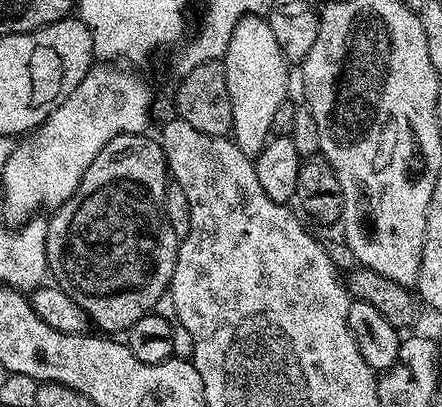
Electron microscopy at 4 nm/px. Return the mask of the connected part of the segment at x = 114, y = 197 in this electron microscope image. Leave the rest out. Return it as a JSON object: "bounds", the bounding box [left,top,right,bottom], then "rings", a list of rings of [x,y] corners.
{"bounds":[46,134,180,333],"rings":[[[147,134],[114,137],[114,141],[110,141],[110,145],[106,145],[106,149],[102,149],[102,153],[98,153],[98,157],[94,157],[94,161],[90,161],[90,169],[86,169],[86,173],[82,177],[76,192],[62,206],[55,208],[51,212],[52,220],[49,218],[46,223],[48,275],[51,278],[56,278],[53,279],[55,286],[61,287],[66,293],[66,297],[70,297],[86,312],[91,326],[104,333],[127,332],[128,328],[134,325],[134,321],[138,321],[143,315],[153,314],[157,310],[156,302],[163,295],[165,298],[166,292],[169,290],[172,274],[174,273],[174,265],[176,264],[176,255],[180,252],[180,245],[174,229],[170,229],[170,225],[164,222],[164,198],[170,182],[168,162],[164,156],[163,146],[155,138],[152,138],[153,140],[148,138]]]}

